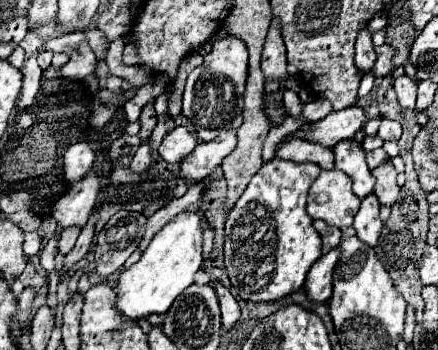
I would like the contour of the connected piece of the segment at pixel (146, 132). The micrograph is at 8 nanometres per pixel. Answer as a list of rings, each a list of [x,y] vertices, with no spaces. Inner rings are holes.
[[[153,100],[145,105],[138,120],[141,126],[138,134],[142,143],[151,136],[151,133],[157,124],[157,115],[154,109],[154,102],[155,101]]]

